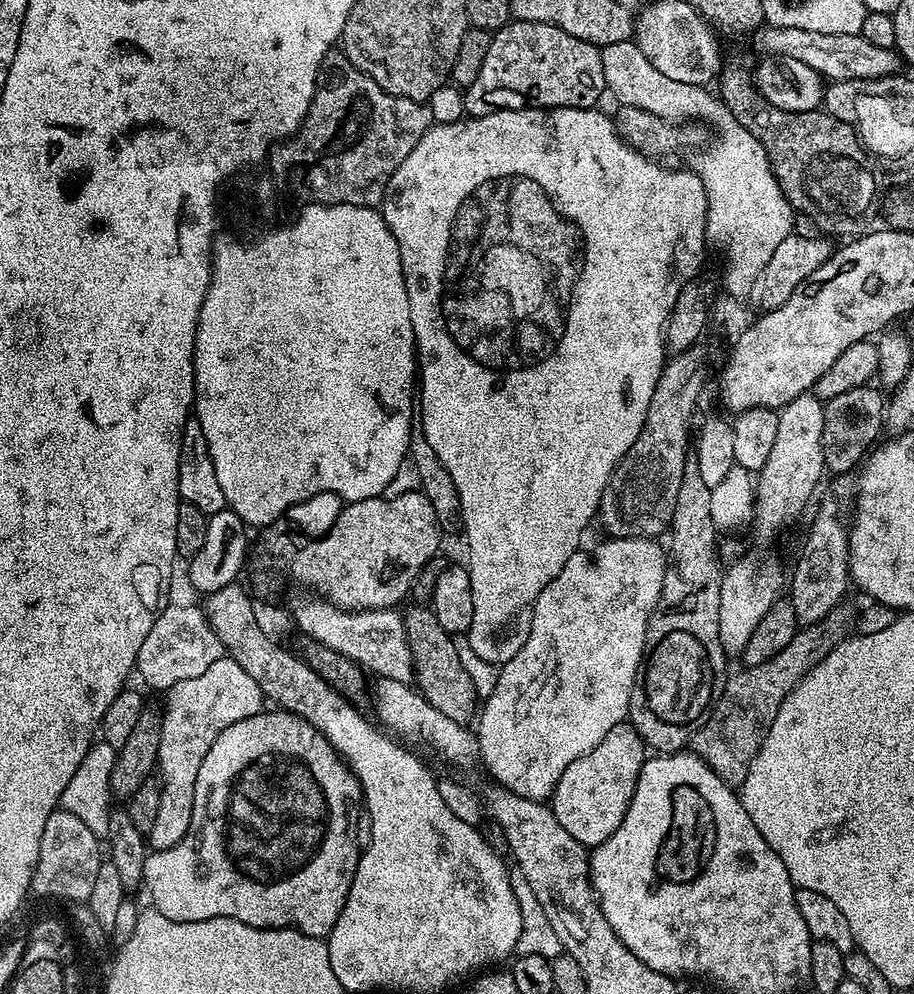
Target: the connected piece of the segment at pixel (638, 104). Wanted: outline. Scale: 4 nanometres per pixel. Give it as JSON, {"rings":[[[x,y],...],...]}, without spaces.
{"rings":[[[623,40],[617,44],[606,44],[600,48],[602,58],[602,74],[604,86],[609,93],[617,96],[621,105],[650,111],[671,121],[683,121],[683,116],[698,117],[698,110],[702,107],[698,98],[701,89],[695,84],[674,82],[674,78],[666,78],[658,66],[654,66],[642,54],[642,50],[632,40]]]}

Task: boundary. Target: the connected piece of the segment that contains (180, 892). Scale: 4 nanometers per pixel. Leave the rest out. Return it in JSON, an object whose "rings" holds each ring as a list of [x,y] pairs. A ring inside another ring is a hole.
{"rings":[[[261,710],[257,716],[248,716],[245,720],[234,722],[210,746],[207,762],[200,767],[200,779],[212,785],[208,788],[208,797],[202,800],[202,816],[204,825],[200,828],[200,837],[193,844],[176,842],[165,852],[149,851],[144,863],[143,887],[148,887],[152,895],[151,907],[174,922],[198,922],[206,918],[234,918],[238,922],[246,922],[255,928],[297,928],[307,936],[327,937],[332,931],[334,922],[338,922],[338,914],[350,894],[350,886],[354,882],[356,867],[360,861],[362,840],[356,837],[356,827],[362,824],[362,793],[352,769],[344,763],[342,757],[330,746],[330,742],[313,724],[292,713],[283,710]]]}

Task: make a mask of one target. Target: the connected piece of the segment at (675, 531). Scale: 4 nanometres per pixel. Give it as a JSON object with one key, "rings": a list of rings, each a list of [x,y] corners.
{"rings":[[[688,459],[682,474],[682,486],[678,486],[678,502],[670,525],[672,545],[667,545],[666,548],[662,594],[648,622],[664,622],[666,618],[660,616],[664,614],[664,608],[670,610],[672,604],[676,604],[678,598],[686,598],[690,590],[720,590],[722,565],[720,566],[720,556],[716,553],[718,531],[710,516],[711,492],[712,489],[702,482],[696,459]]]}

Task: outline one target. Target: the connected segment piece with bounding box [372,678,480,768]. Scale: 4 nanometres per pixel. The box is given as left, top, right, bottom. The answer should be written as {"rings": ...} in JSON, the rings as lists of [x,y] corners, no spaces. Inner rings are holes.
{"rings":[[[383,678],[375,682],[377,684],[372,692],[372,700],[376,703],[376,712],[381,720],[379,723],[393,737],[404,742],[421,740],[422,743],[429,744],[448,764],[461,764],[462,767],[468,768],[472,763],[477,763],[480,743],[476,740],[475,731],[471,727],[454,722],[454,718],[446,718],[442,710],[434,710],[434,706],[430,706],[430,702],[426,702],[426,698],[421,696],[412,684]]]}

